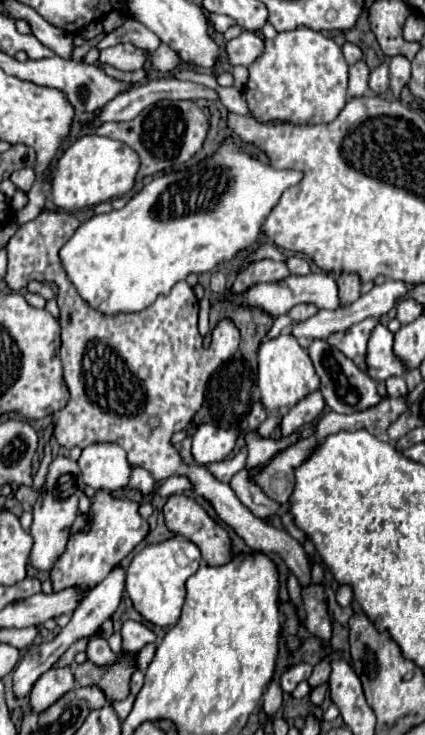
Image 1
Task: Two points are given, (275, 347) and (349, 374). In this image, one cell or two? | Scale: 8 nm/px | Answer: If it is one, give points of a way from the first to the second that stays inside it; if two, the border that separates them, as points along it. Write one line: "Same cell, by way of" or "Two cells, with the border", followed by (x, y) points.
Two cells, with the border (306, 348), (309, 353), (309, 358), (311, 359), (313, 366), (315, 367), (315, 372), (317, 372), (320, 378), (319, 389)

